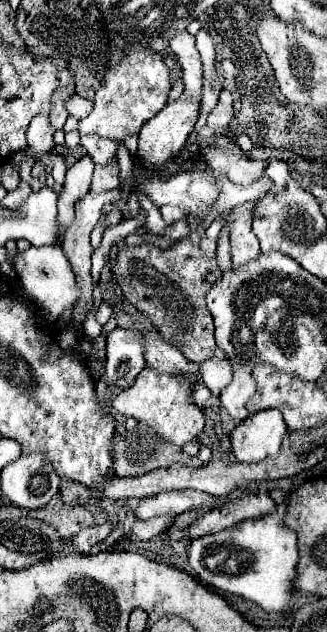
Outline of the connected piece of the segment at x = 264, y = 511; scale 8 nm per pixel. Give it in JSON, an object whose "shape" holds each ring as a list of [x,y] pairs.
{"shape":[[[267,493],[243,495],[239,499],[225,503],[219,509],[205,513],[201,519],[191,523],[189,525],[189,539],[229,529],[229,527],[233,527],[241,521],[247,521],[247,519],[259,519],[259,517],[271,515],[275,511],[275,507],[277,507],[275,501]]]}

